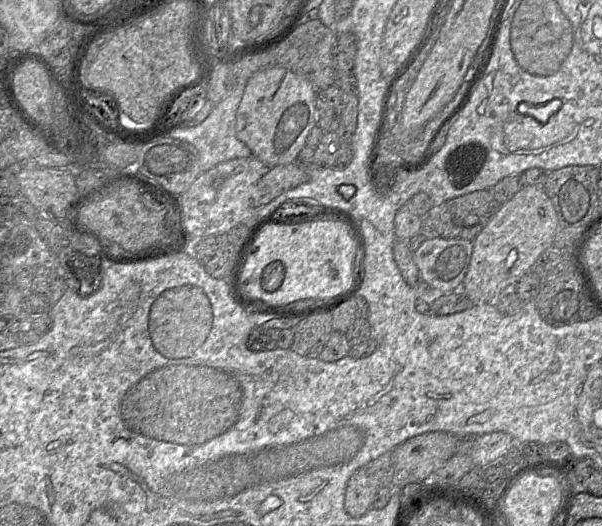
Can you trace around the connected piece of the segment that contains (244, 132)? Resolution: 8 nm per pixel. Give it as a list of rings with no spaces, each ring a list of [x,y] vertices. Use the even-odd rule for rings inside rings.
[[[283,66],[254,73],[246,82],[242,99],[236,112],[236,135],[251,150],[252,156],[268,168],[285,165],[297,160],[306,145],[306,138],[316,125],[316,91],[311,82]]]

